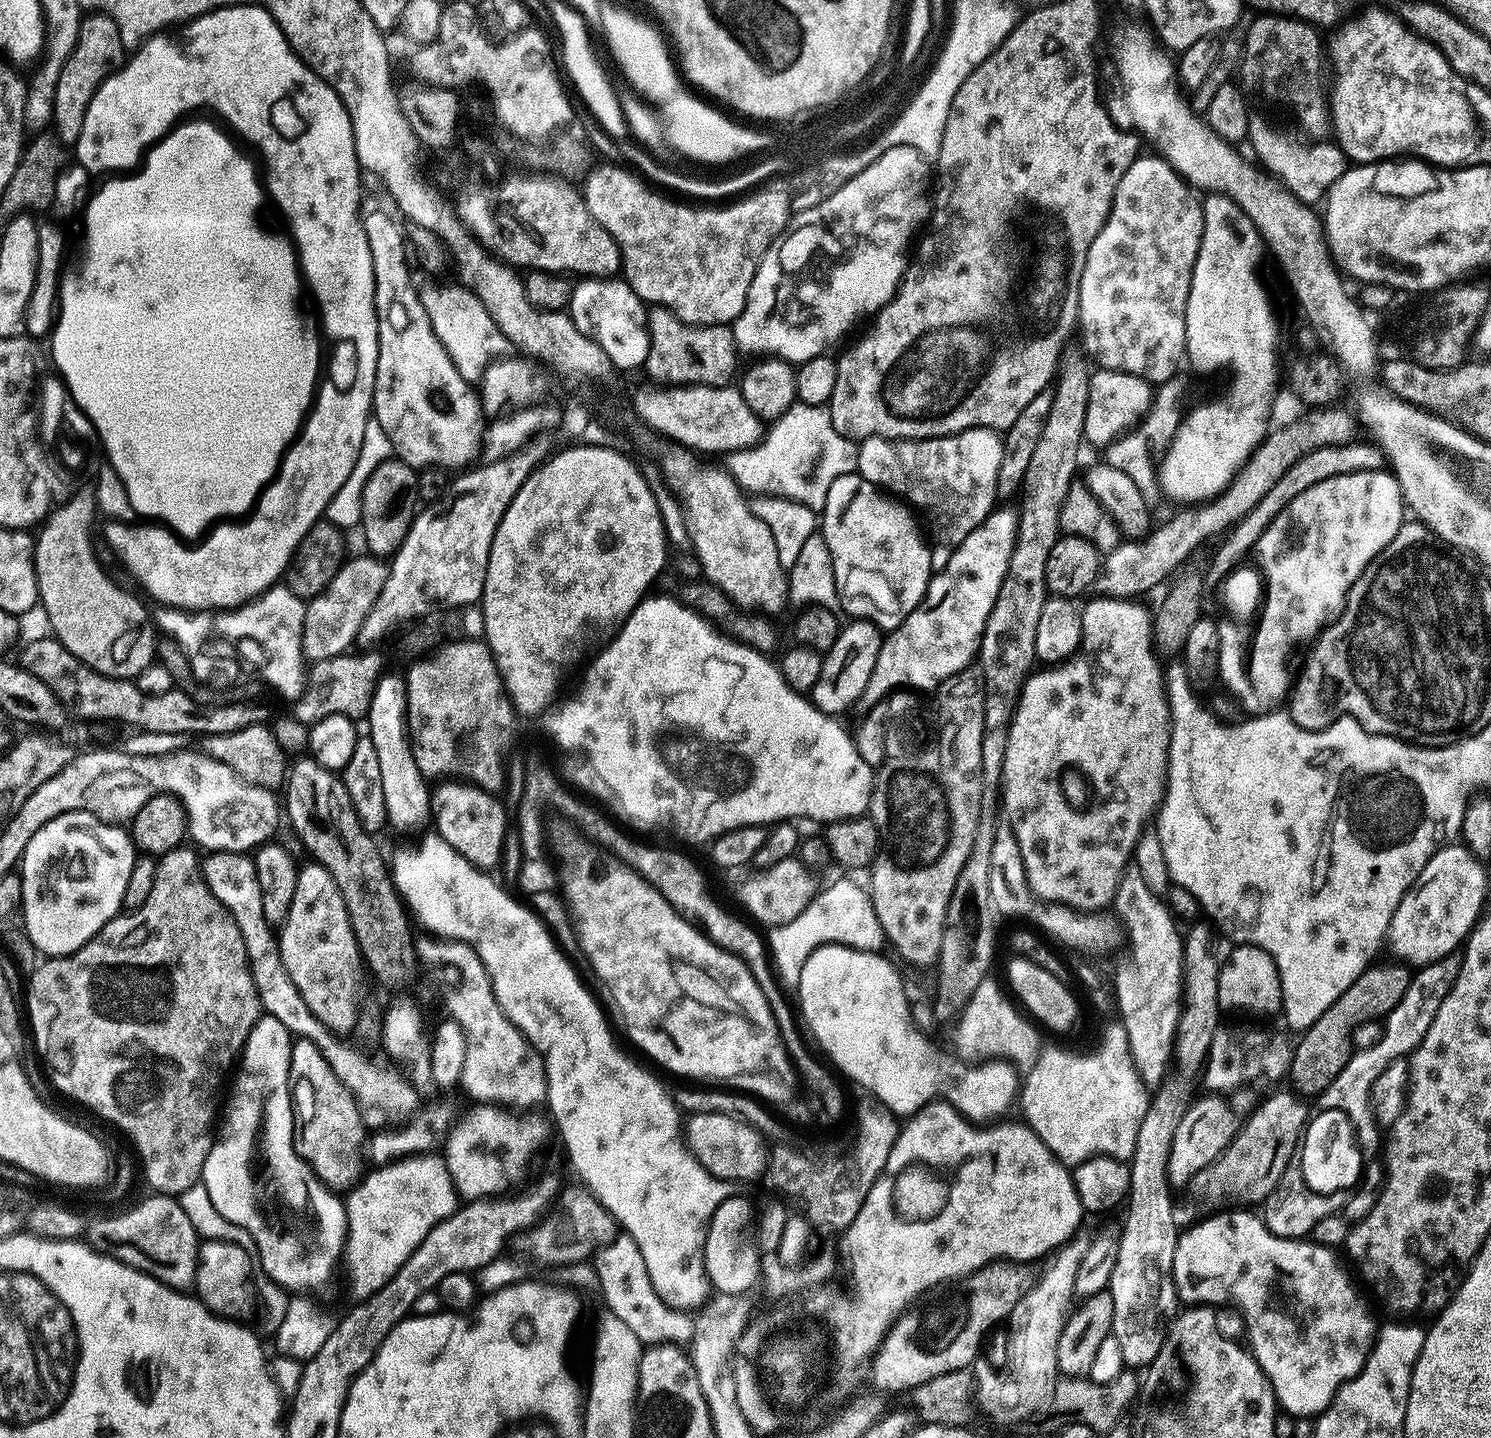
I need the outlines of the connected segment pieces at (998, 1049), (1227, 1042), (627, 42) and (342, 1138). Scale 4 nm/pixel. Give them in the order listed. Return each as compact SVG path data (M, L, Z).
M989 978L982 981L960 1014L960 1033L956 1036L955 1051L968 1062L1003 1058L1015 1064L1017 1069L1027 1070L1035 1064L1042 1051L1041 1029L1013 1003L1009 993L1003 987L1000 989L994 980Z
M1244 1024L1222 1026L1210 1042L1210 1050L1202 1069L1202 1081L1209 1093L1236 1092L1247 1084L1263 1080L1280 1080L1289 1075L1292 1066L1293 1041L1268 1028L1247 1028Z
M614 8L610 12L605 11L602 18L608 46L627 79L625 81L649 103L656 105L658 112L664 109L664 104L680 104L680 96L690 95L692 90L681 78L662 32L660 34L628 10Z
M293 1039L288 1087L292 1089L294 1150L329 1188L348 1190L359 1184L366 1165L366 1154L362 1149L366 1127L354 1094L338 1080L334 1070L330 1070L330 1062L322 1058L322 1050L314 1046L312 1039Z

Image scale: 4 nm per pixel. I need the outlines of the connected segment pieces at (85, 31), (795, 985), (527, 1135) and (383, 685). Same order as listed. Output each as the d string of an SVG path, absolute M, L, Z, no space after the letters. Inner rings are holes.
M105 12L85 15L80 21L78 38L74 42L74 48L70 50L70 58L66 58L62 74L58 74L58 82L54 86L51 127L61 144L75 145L84 129L86 110L90 110L94 94L100 89L105 78L123 65L125 59L126 49L122 42L122 34L118 34L114 18L110 18Z
M838 878L819 889L819 893L828 896L828 900L819 900L816 895L793 921L773 927L767 933L767 951L775 975L785 989L799 989L806 958L810 958L810 954L814 954L814 950L823 944L845 944L847 948L857 948L863 952L880 952L885 947L884 931L878 922L878 914L872 916L874 906L871 896L867 900L832 900L832 892L836 892L836 888L840 888Z
M477 1103L472 1107L476 1108L470 1109L460 1122L458 1120L451 1127L446 1136L446 1143L443 1145L445 1148L442 1148L442 1155L448 1164L456 1191L465 1201L483 1200L486 1196L499 1196L515 1189L517 1187L515 1184L523 1176L532 1155L539 1150L540 1143L547 1138L548 1128L550 1132L549 1121L545 1117L544 1121L540 1116L532 1116L536 1114L517 1114L495 1104Z
M385 671L374 686L370 710L366 717L366 735L374 742L382 770L382 791L386 794L386 814L391 827L416 828L429 823L432 815L432 792L429 781L414 762L412 744L408 740L408 686L403 675Z

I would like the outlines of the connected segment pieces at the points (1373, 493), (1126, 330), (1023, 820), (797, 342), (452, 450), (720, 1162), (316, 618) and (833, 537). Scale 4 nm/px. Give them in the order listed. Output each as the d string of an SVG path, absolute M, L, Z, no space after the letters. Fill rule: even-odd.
M1381 470L1378 472L1356 472L1342 474L1338 477L1326 478L1325 481L1318 482L1314 486L1310 486L1302 494L1298 494L1296 498L1268 526L1265 533L1262 534L1259 541L1257 541L1254 556L1260 559L1258 563L1259 571L1262 573L1262 607L1258 612L1258 619L1255 621L1256 625L1260 627L1260 635L1257 636L1256 653L1252 656L1252 684L1240 684L1240 688L1232 693L1236 700L1242 705L1243 711L1248 714L1263 714L1269 710L1275 709L1276 704L1284 695L1288 696L1290 692L1290 679L1288 680L1288 655L1292 652L1292 647L1295 644L1300 644L1303 640L1319 637L1320 633L1324 631L1325 627L1332 623L1344 613L1344 604L1348 600L1348 592L1352 589L1352 584L1360 575L1366 570L1366 566L1370 566L1370 562L1374 562L1374 558L1382 550L1386 550L1386 546L1390 546L1390 542L1394 538L1394 534L1398 534L1398 530L1406 523L1406 505L1404 502L1404 495L1400 489L1400 483L1396 481L1395 476L1391 471Z
M1151 155L1137 156L1130 170L1122 174L1110 214L1102 230L1098 230L1098 238L1090 242L1080 283L1078 332L1084 335L1083 351L1093 361L1096 359L1100 368L1134 374L1159 386L1177 375L1176 363L1185 355L1186 302L1204 229L1204 206L1201 197L1167 160Z
M1100 594L1100 595L1097 595L1097 596L1096 596L1096 597L1095 597L1095 598L1096 598L1096 599L1097 599L1097 600L1092 600L1092 601L1090 601L1090 602L1089 602L1089 604L1088 604L1088 605L1086 605L1086 606L1085 606L1085 604L1084 604L1084 605L1083 605L1083 608L1082 608L1082 611L1081 611L1081 642L1080 642L1080 644L1079 644L1079 645L1078 645L1078 647L1077 647L1077 648L1076 648L1076 650L1075 650L1075 652L1073 652L1073 654L1072 654L1072 655L1071 655L1071 656L1069 656L1069 658L1068 658L1068 659L1067 659L1067 660L1063 660L1063 661L1061 661L1061 662L1060 662L1060 663L1053 663L1053 664L1052 664L1052 665L1051 665L1051 666L1044 666L1044 667L1041 667L1041 668L1040 668L1040 669L1042 669L1042 670L1041 670L1041 672L1039 672L1039 670L1036 670L1036 671L1033 671L1033 672L1032 672L1032 673L1031 673L1031 675L1029 675L1029 677L1028 677L1028 679L1027 679L1027 680L1025 680L1025 682L1024 682L1024 684L1023 684L1023 685L1022 685L1022 687L1021 687L1021 688L1020 688L1020 694L1019 694L1019 696L1017 696L1017 697L1016 697L1016 708L1015 708L1015 709L1014 709L1014 710L1013 710L1013 712L1012 712L1012 723L1011 723L1011 724L1009 724L1009 725L1008 725L1008 741L1007 741L1007 742L1006 742L1006 758L1005 758L1005 759L1004 759L1004 774L1003 774L1003 777L1002 777L1002 812L1003 812L1003 815L1004 815L1004 816L1005 816L1005 817L1006 817L1006 819L1007 819L1007 821L1008 821L1008 825L1010 825L1010 827L1012 827L1012 833L1013 833L1013 834L1014 834L1014 838L1015 838L1015 839L1016 839L1016 841L1017 841L1017 842L1018 842L1018 850L1019 850L1019 851L1020 851L1020 853L1021 853L1021 854L1022 854L1022 862L1023 862L1023 863L1024 863L1024 870L1025 870L1025 872L1026 872L1026 878L1027 878L1027 879L1028 879L1028 890L1029 890L1029 892L1031 892L1031 893L1032 893L1032 895L1033 895L1033 897L1035 897L1035 899L1036 899L1036 900L1037 900L1037 901L1040 901L1040 902L1047 902L1047 903L1049 903L1049 904L1063 904L1063 905L1064 905L1064 907L1065 907L1065 908L1070 908L1070 909L1073 909L1073 910L1075 910L1075 911L1076 911L1076 912L1078 912L1078 913L1080 913L1080 914L1093 914L1093 913L1092 913L1092 912L1096 912L1096 911L1098 911L1098 910L1099 910L1099 908L1104 908L1104 907L1106 907L1106 908L1108 908L1108 907L1109 907L1109 905L1111 905L1111 904L1112 904L1112 903L1113 903L1113 900L1114 900L1114 898L1115 898L1115 894L1116 894L1116 891L1117 891L1117 890L1119 890L1119 884L1120 884L1120 880L1121 880L1121 879L1122 879L1122 878L1123 878L1123 876L1124 876L1124 874L1125 874L1125 871L1126 871L1126 869L1127 869L1127 868L1128 868L1128 867L1129 867L1129 864L1130 864L1130 861L1131 861L1131 860L1132 860L1132 859L1133 859L1133 852L1134 852L1134 850L1135 850L1135 848L1136 848L1136 844L1137 844L1137 843L1138 843L1138 841L1139 841L1139 840L1140 840L1140 837L1141 837L1141 836L1142 836L1142 835L1143 835L1143 834L1144 834L1144 833L1145 833L1145 832L1146 832L1146 829L1147 829L1147 828L1148 828L1148 827L1149 827L1149 824L1150 824L1150 821L1151 821L1151 820L1152 820L1152 819L1153 819L1153 817L1155 817L1155 816L1156 816L1156 815L1157 815L1157 812L1158 812L1158 809L1159 809L1159 807L1160 807L1160 805L1161 805L1161 804L1163 804L1163 802L1164 802L1164 793L1165 793L1165 791L1166 791L1166 789L1167 789L1167 786L1168 786L1168 755L1169 755L1169 754L1170 754L1170 738L1171 738L1171 737L1172 737L1172 715L1171 715L1171 714L1170 714L1170 710L1169 710L1169 709L1168 709L1168 693L1167 693L1167 691L1166 691L1166 689L1165 689L1165 686L1164 686L1164 668L1163 668L1163 667L1162 667L1162 663L1161 663L1161 664L1160 664L1160 660L1159 660L1159 658L1160 658L1160 659L1161 659L1161 657L1160 657L1160 656L1159 656L1159 655L1158 655L1158 652L1157 652L1157 649L1156 649L1156 648L1155 648L1155 647L1154 647L1154 635L1153 635L1153 633L1152 633L1152 622L1153 622L1153 619L1154 619L1154 616L1153 616L1153 613L1152 613L1152 612L1151 612L1151 611L1150 611L1150 608L1147 608L1147 606L1146 606L1146 605L1144 605L1144 604L1140 604L1140 603L1144 603L1144 602L1141 602L1141 601L1140 601L1140 600L1139 600L1139 599L1136 599L1136 598L1121 598L1121 597L1118 597L1118 596L1106 596L1106 595L1103 595L1103 594ZM1067 768L1072 768L1072 769L1075 769L1075 771L1076 771L1076 772L1077 772L1077 773L1079 773L1079 775L1080 775L1080 776L1082 776L1082 777L1083 777L1083 778L1084 778L1084 780L1085 780L1085 781L1087 781L1087 783L1088 783L1088 784L1089 784L1089 785L1090 785L1090 788L1091 788L1091 791L1092 791L1092 792L1093 792L1093 793L1094 793L1094 791L1096 791L1096 796L1097 796L1097 798L1098 798L1098 799L1100 799L1100 801L1098 801L1098 802L1097 802L1097 804L1093 804L1093 802L1092 802L1092 803L1089 803L1089 804L1088 804L1088 805L1087 805L1087 807L1085 807L1085 808L1083 808L1083 807L1076 807L1076 806L1075 806L1075 805L1073 805L1073 804L1071 804L1071 803L1070 803L1070 802L1068 802L1068 801L1067 801L1067 800L1066 800L1066 798L1065 798L1065 797L1064 797L1064 791L1063 791L1063 789L1062 789L1062 788L1061 788L1061 781L1062 781L1062 777L1063 777L1063 776L1064 776L1064 775L1065 775L1065 773L1067 773L1067 772L1068 772L1068 771L1069 771L1069 770L1072 770L1072 769L1068 769L1068 770L1067 770Z
M894 146L890 150L886 150L886 154L882 154L874 162L870 162L870 166L866 166L866 170L862 170L862 174L854 174L854 178L850 178L850 182L846 182L846 186L842 186L842 190L834 190L834 194L830 194L830 198L826 198L822 202L818 202L818 206L810 206L810 210L802 210L801 212L795 213L795 215L791 217L790 227L787 229L787 231L785 231L783 235L781 235L777 243L771 244L770 247L768 247L768 249L766 250L766 254L762 258L762 262L758 266L758 270L754 274L754 278L750 282L750 290L746 294L746 306L742 310L742 314L739 316L739 318L737 318L736 321L731 325L732 333L734 334L734 338L736 339L737 349L739 349L741 353L756 352L752 354L759 354L761 357L764 358L787 360L789 364L793 366L799 366L801 364L805 364L806 361L810 358L825 355L825 353L829 351L828 347L830 347L831 344L838 343L839 340L843 338L844 332L850 331L851 328L854 327L855 324L863 318L863 316L869 315L868 317L871 317L873 314L879 312L880 309L884 308L885 305L887 305L889 301L892 300L892 295L896 293L896 288L900 285L900 280L904 277L904 269L907 268L910 263L910 245L913 243L913 241L917 239L918 233L921 231L922 226L927 225L931 217L932 202L930 199L930 188L928 192L928 176L930 180L929 161L925 160L922 154L918 154L918 150L914 150L910 146Z
M372 212L363 217L364 243L370 246L370 258L374 266L376 317L380 319L372 416L380 423L382 430L386 430L386 438L390 438L393 453L398 454L410 467L417 470L435 467L460 470L471 465L471 460L476 460L481 451L486 417L480 411L480 397L473 385L464 380L462 374L458 374L438 334L434 334L434 330L428 325L428 315L420 301L417 285L412 285L412 272L408 269L410 252L406 247L406 232L403 227L400 229L396 225L397 217L393 216L387 216L384 212Z
M697 1112L686 1120L686 1143L694 1158L710 1174L720 1180L752 1180L765 1171L769 1149L759 1132L735 1116L718 1114L717 1112Z
M363 555L345 559L324 593L307 601L303 646L309 661L345 655L351 649L348 647L357 643L366 614L370 614L374 602L378 602L378 594L382 594L382 586L386 586L388 564L379 555Z
M855 471L838 477L834 486L830 486L826 506L822 509L822 535L826 546L830 546L834 582L845 617L869 620L881 630L891 630L902 626L904 619L920 605L934 573L932 550L925 533L924 536L920 533L921 521L918 516L916 521L915 515L917 513L905 501L877 488Z

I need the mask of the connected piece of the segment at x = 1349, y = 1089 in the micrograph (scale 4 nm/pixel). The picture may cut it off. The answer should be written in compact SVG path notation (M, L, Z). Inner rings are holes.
M1453 954L1444 956L1442 959L1415 971L1410 986L1406 988L1401 1001L1384 1018L1381 1040L1376 1042L1374 1046L1353 1051L1352 1057L1346 1062L1348 1072L1342 1072L1344 1080L1340 1080L1340 1084L1336 1084L1336 1088L1332 1088L1332 1092L1328 1092L1328 1096L1320 1093L1324 1097L1324 1104L1356 1104L1356 1108L1351 1108L1348 1114L1357 1121L1369 1119L1372 1116L1372 1087L1376 1079L1395 1060L1405 1059L1416 1051L1422 1038L1430 1030L1430 1025L1434 1022L1434 1017L1438 1014L1438 1009L1442 1006L1446 994L1449 993L1454 981L1457 980L1460 970L1460 956Z

